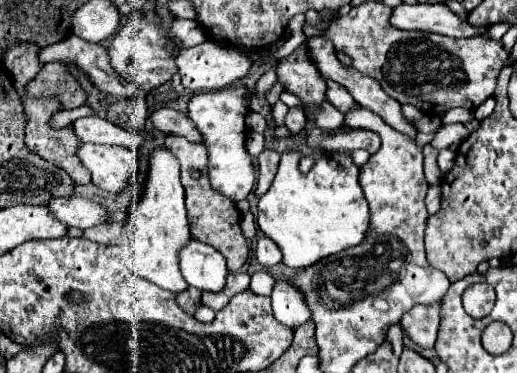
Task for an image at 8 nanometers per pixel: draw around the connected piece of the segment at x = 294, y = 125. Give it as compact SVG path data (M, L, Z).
M291 107L287 117L285 117L285 125L289 127L291 135L301 133L303 127L305 127L305 113L303 113L303 109L301 107Z

